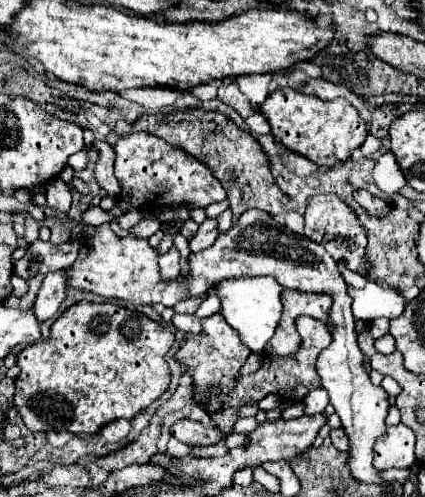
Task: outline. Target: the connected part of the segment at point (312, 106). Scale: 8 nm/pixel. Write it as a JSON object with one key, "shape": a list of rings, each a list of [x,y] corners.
{"shape":[[[285,87],[269,93],[263,105],[259,105],[259,111],[269,121],[271,133],[279,143],[325,167],[331,167],[339,159],[347,161],[367,137],[367,123],[359,117],[359,111],[345,99],[323,101],[319,97]]]}

